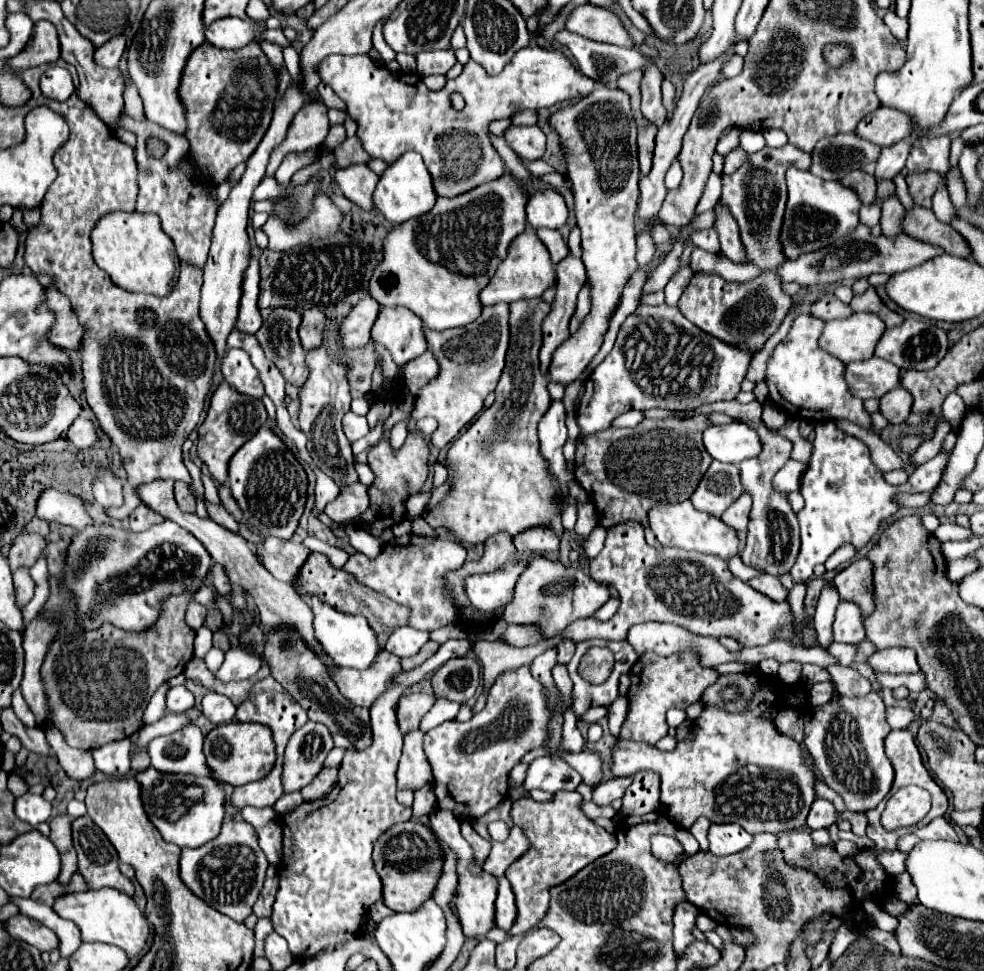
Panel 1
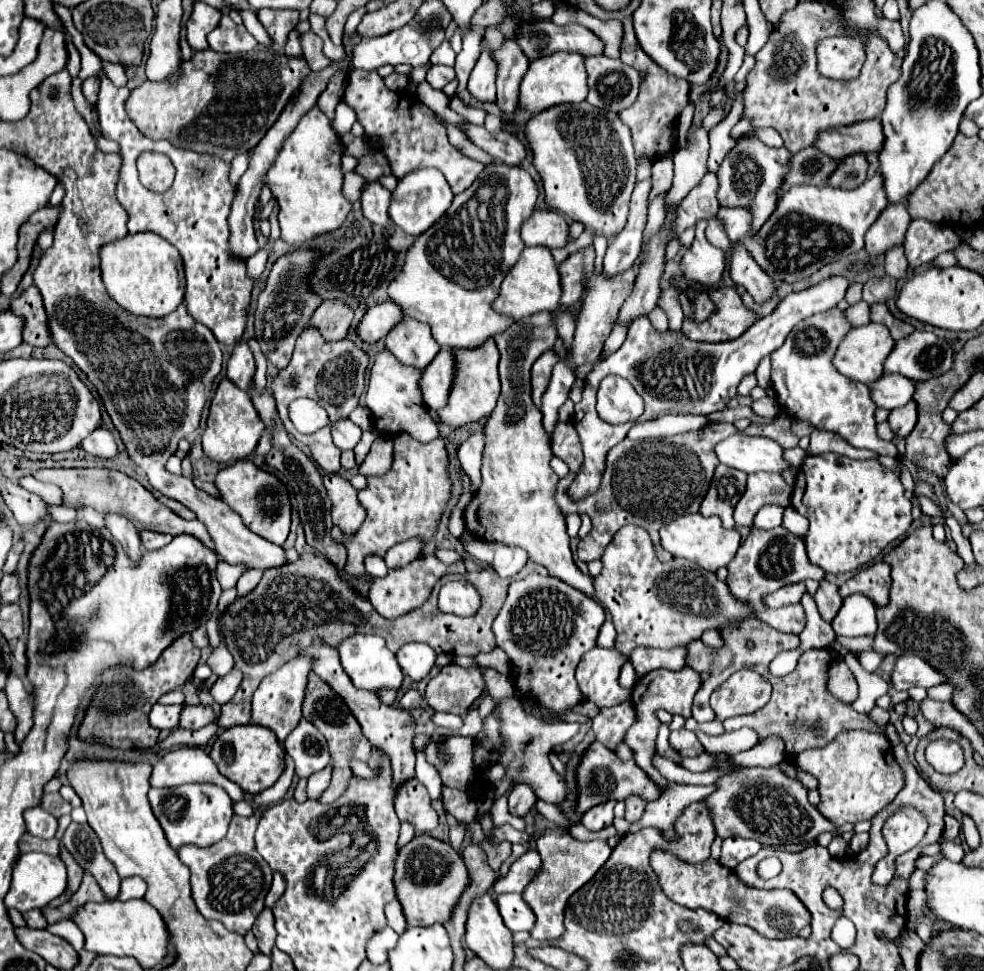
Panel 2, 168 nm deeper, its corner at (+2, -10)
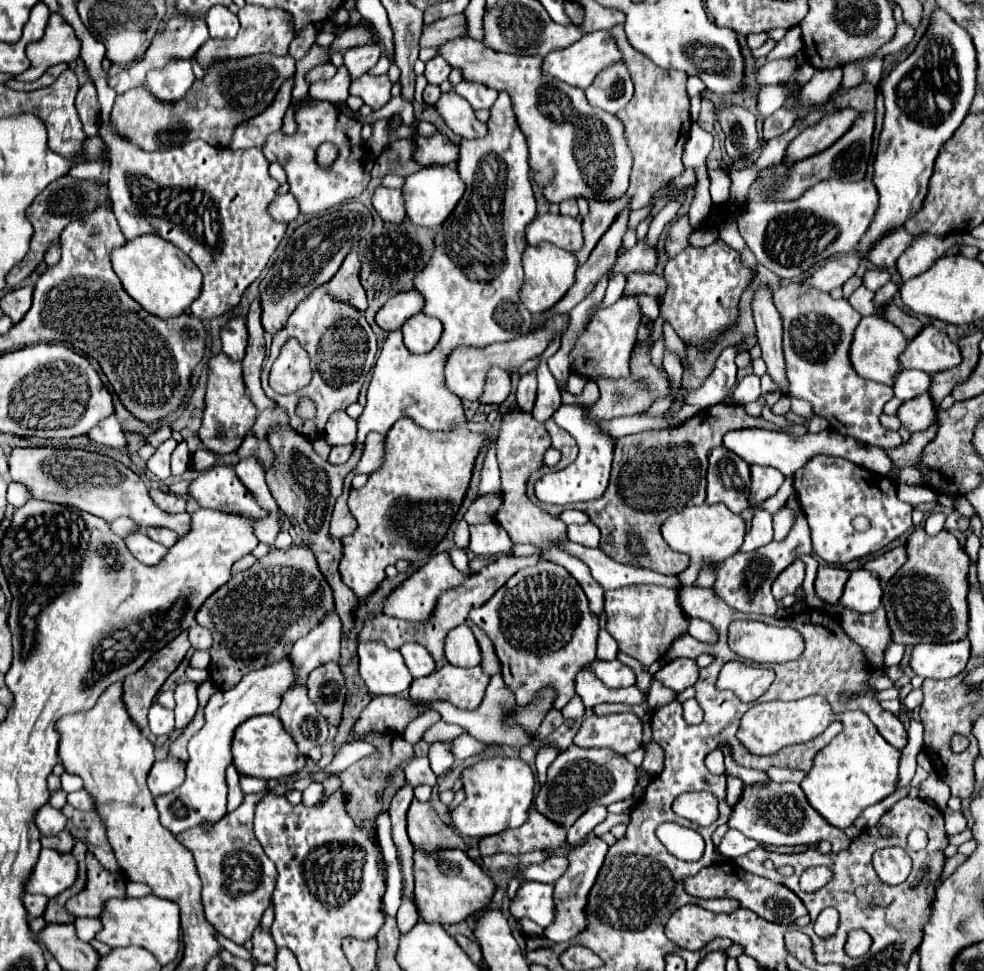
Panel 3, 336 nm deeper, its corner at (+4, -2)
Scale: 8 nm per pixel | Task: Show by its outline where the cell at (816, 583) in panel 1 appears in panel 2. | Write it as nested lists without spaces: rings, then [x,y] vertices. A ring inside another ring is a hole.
[[[826,578],[820,582],[818,590],[816,590],[816,596],[814,596],[814,602],[820,610],[820,616],[826,620],[826,622],[832,622],[832,618],[836,616],[836,612],[840,610],[842,606],[842,596],[838,592],[838,586],[834,582],[828,582]]]

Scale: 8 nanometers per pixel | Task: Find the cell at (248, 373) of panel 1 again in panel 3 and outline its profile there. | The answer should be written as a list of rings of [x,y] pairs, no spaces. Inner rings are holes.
[[[232,318],[224,328],[222,328],[222,350],[230,360],[244,360],[246,352],[246,342],[248,342],[248,332],[246,332],[246,320],[244,318]]]

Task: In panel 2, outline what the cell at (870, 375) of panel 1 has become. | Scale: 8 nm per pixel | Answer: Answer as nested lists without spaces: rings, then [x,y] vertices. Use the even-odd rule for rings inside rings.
[[[884,374],[880,380],[870,384],[870,390],[872,390],[874,402],[880,408],[894,410],[912,400],[916,392],[916,382],[900,374]]]

